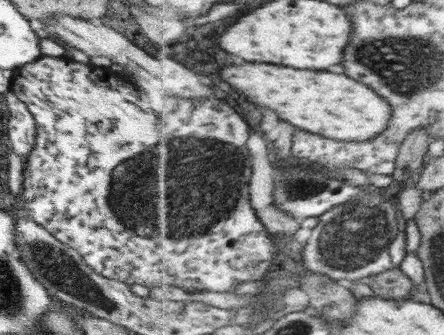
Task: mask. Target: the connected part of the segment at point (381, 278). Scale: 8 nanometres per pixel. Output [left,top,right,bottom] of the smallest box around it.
[369,265,415,301]

